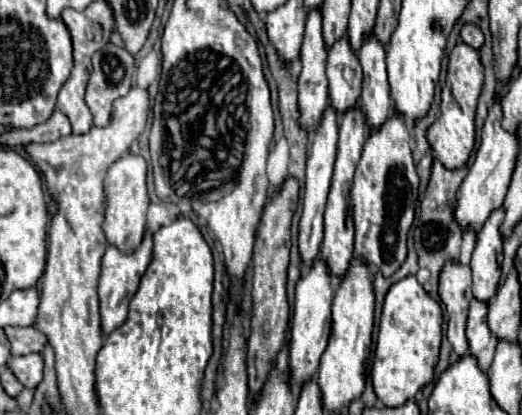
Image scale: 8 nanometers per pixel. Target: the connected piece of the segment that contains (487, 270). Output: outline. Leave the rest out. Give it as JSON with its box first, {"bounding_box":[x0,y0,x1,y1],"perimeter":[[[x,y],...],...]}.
{"bounding_box":[472,207,504,301],"perimeter":[[[498,207],[490,213],[482,229],[478,231],[476,249],[472,253],[472,277],[474,277],[474,297],[480,301],[488,301],[498,287],[500,281],[500,249],[504,237],[500,233],[500,225],[504,221],[504,207]]]}

